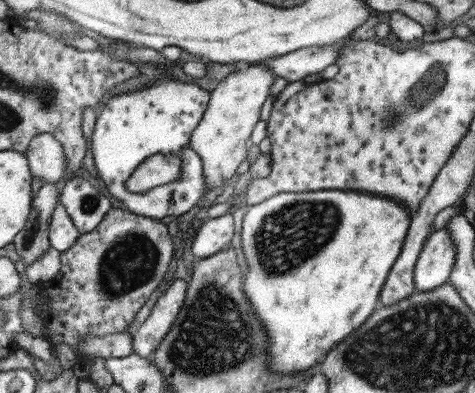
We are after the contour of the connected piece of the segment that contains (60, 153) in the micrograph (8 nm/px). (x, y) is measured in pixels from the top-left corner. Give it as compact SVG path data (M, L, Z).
M43 133L35 136L26 156L33 170L33 177L41 179L44 184L59 183L69 173L69 159L54 134Z

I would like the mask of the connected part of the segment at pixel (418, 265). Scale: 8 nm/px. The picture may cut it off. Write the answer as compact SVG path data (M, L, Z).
M431 230L412 270L415 291L429 291L445 284L453 268L455 255L455 247L448 230Z

